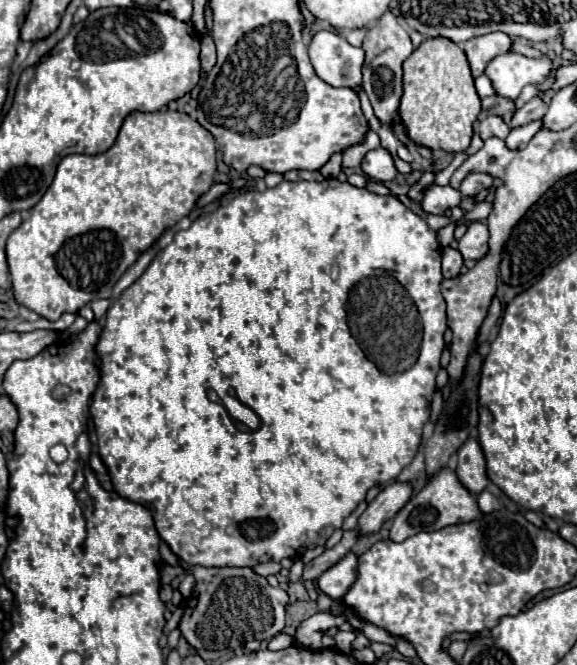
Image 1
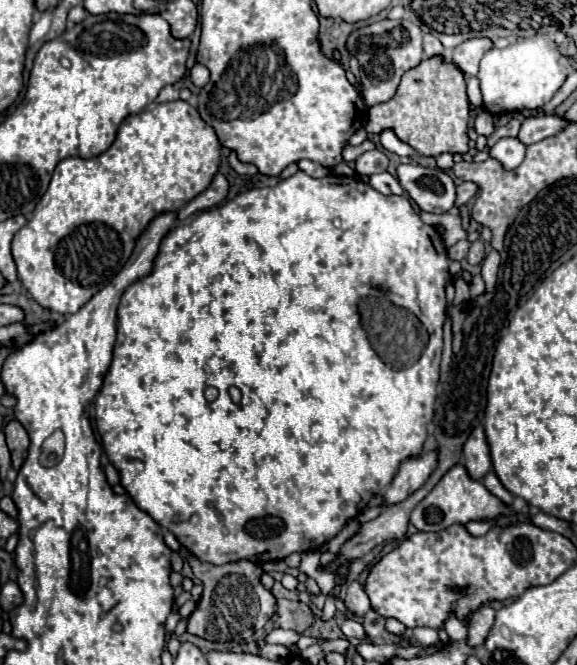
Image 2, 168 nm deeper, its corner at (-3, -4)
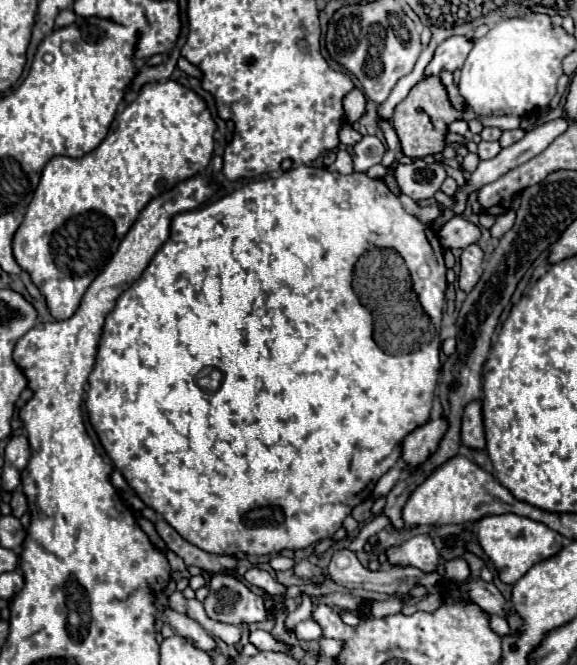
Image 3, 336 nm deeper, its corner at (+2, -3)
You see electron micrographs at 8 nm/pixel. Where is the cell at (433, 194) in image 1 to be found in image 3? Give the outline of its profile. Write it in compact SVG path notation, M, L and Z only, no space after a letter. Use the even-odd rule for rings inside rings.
M417 159L411 165L399 165L393 175L401 187L401 193L409 195L413 201L431 199L447 177L443 165L439 163L427 165L421 159Z

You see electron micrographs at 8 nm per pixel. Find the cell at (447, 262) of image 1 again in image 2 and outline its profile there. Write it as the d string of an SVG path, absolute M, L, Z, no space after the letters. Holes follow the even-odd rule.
M460 240L460 242L456 242L454 246L448 248L448 258L462 262L466 258L466 254L468 254L468 248L470 248L470 242L468 240Z

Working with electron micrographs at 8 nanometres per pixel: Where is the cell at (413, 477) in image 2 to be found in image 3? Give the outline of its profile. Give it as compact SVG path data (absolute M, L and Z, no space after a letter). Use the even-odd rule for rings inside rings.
M443 417L429 419L425 425L417 427L403 441L403 459L409 467L421 465L439 445L441 437L447 431L447 421Z

